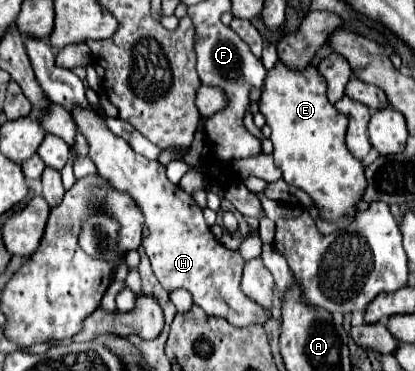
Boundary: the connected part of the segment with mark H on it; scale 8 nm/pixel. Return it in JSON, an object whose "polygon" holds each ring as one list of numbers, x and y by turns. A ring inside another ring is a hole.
{"polygon":[[73,109,71,113,79,131,89,141,89,157,93,159,101,177,105,177,113,189,127,193,141,209,145,217,141,245,145,247,161,287,167,293,175,289,189,291,195,305,201,307,207,315,223,317,235,327,249,327,255,323,265,325,269,313,259,303,249,299,239,287,245,259,239,251,229,251,217,243,195,199,167,179,165,167,159,161,149,161,147,157,133,153,129,143,111,133,101,117,93,115,93,111]]}

